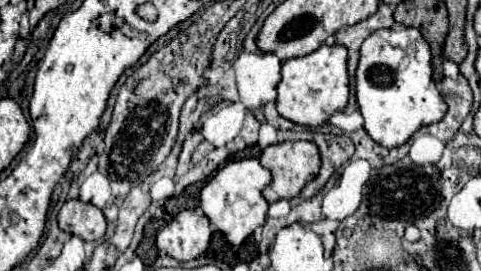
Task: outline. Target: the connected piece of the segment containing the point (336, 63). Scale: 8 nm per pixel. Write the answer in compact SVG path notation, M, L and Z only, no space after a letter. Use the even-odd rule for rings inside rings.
M321 45L317 51L295 57L283 63L281 83L277 87L277 111L285 119L297 125L321 127L333 113L347 107L349 101L349 73L347 73L347 49L343 45Z

